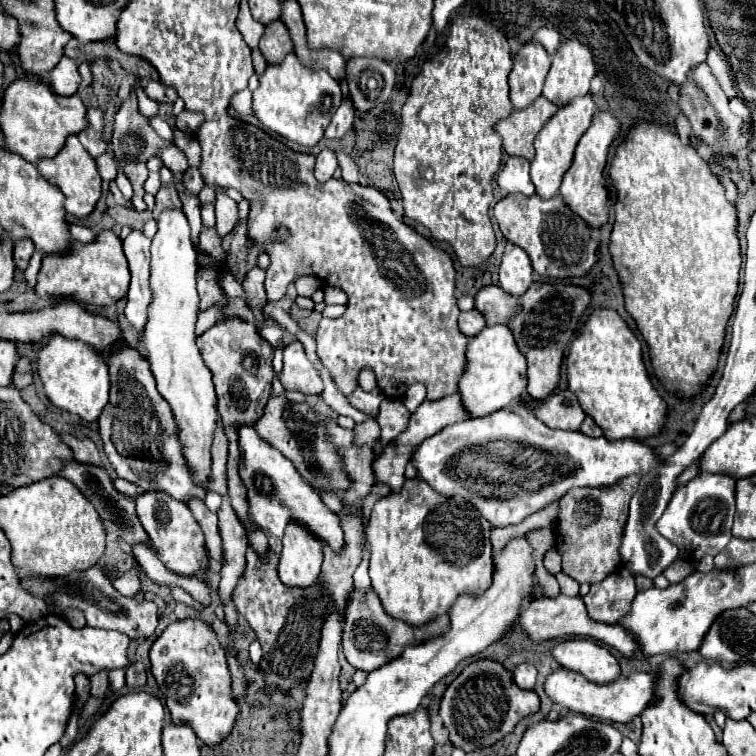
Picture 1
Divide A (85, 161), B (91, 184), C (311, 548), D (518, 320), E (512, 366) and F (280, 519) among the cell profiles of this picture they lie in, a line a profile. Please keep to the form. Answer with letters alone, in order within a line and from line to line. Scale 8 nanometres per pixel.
A B
C
D
E
F

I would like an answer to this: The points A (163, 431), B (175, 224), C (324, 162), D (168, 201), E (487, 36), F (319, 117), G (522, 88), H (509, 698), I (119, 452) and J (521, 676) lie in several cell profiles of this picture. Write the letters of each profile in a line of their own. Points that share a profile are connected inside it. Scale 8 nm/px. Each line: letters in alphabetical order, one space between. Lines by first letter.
A I
B
C
D
E
F
G
H
J

